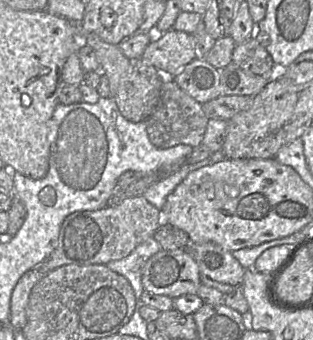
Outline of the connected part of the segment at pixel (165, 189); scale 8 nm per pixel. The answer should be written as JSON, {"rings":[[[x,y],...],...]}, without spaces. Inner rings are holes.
{"rings":[[[221,150],[214,152],[211,157],[205,158],[195,164],[182,166],[178,171],[153,184],[142,196],[157,209],[162,210],[167,196],[174,191],[189,173],[203,166],[215,164],[218,160],[223,161],[223,153]]]}

